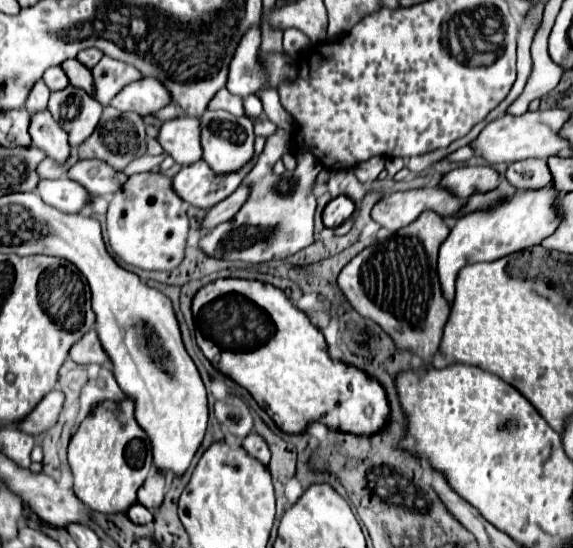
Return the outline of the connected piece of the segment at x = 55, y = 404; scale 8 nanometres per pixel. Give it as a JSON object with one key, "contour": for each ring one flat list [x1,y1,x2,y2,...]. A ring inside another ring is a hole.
{"contour":[[50,391,16,427,20,431,26,431,28,435,40,435,48,431,56,423,62,403,64,403,64,395,60,391]]}

